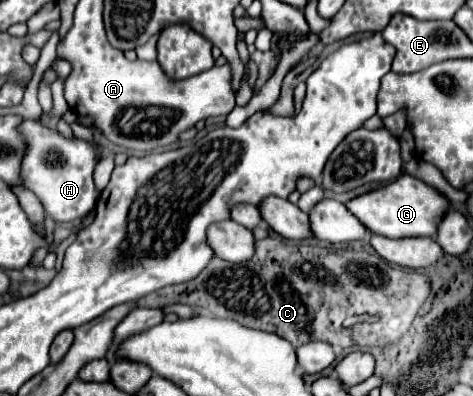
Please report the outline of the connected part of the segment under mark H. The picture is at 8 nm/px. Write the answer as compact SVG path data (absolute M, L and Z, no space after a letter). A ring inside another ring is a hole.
M25 120L23 134L27 136L29 142L27 156L23 158L23 166L21 166L25 188L39 196L43 208L57 222L71 222L83 218L99 198L99 192L95 190L93 184L93 168L97 164L93 144L83 142L79 138L65 140L59 132L43 126L37 120ZM49 152L59 154L57 162L49 162L45 158Z

